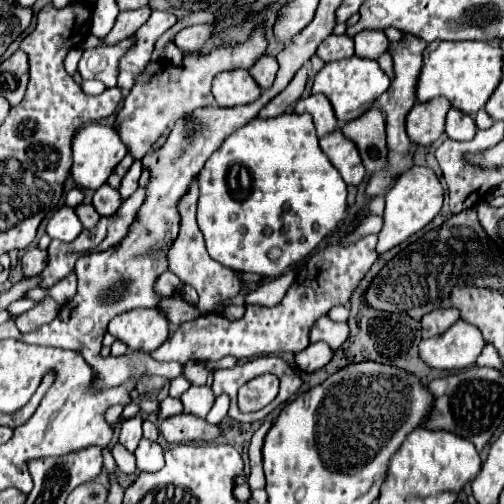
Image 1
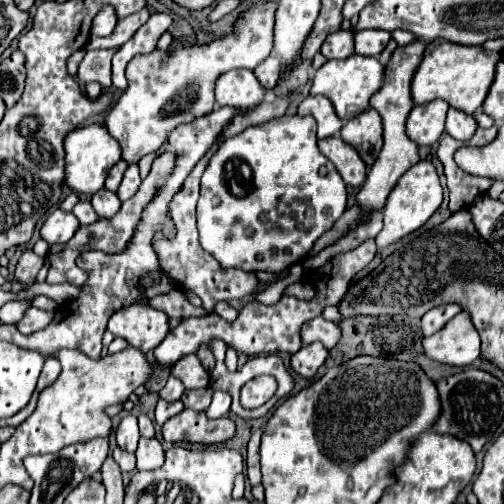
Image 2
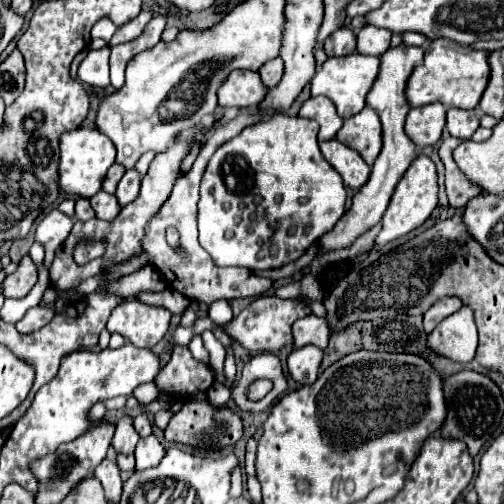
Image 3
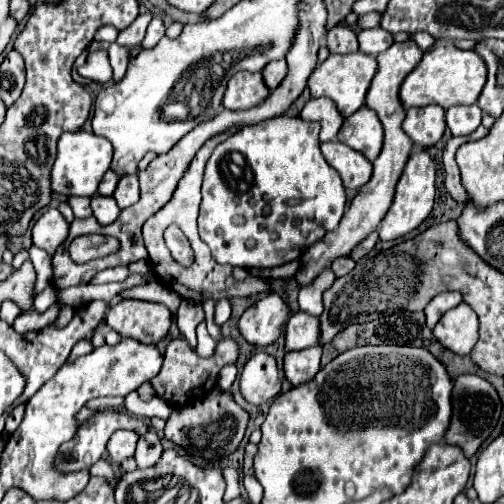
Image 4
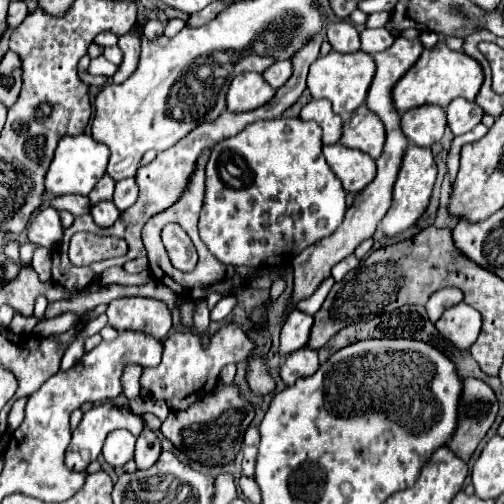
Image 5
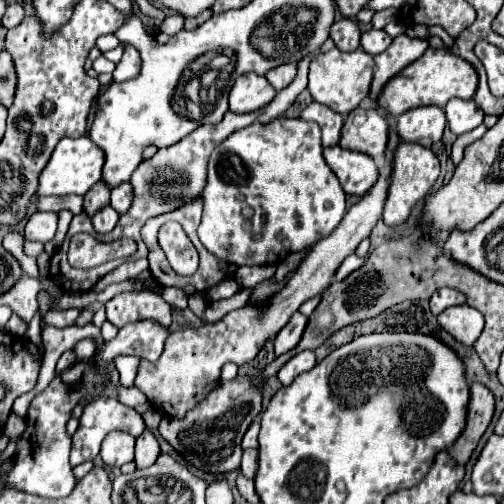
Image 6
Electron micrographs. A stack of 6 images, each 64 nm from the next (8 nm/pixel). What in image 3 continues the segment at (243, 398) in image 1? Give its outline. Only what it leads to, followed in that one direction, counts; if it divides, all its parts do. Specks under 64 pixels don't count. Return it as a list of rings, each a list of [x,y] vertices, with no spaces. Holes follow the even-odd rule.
[[[256,380],[256,382],[252,382],[248,386],[246,396],[248,396],[248,400],[262,400],[270,390],[272,390],[272,382],[270,380]]]

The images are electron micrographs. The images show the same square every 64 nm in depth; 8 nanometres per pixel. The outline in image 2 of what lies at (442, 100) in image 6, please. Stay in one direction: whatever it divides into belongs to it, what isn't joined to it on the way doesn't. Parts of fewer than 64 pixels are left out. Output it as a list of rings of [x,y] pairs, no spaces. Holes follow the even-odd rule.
[[[434,40],[426,44],[424,60],[418,66],[412,80],[414,104],[426,104],[436,98],[442,98],[452,108],[462,110],[466,114],[474,114],[476,108],[482,106],[494,82],[498,62],[500,62],[500,54],[486,50],[482,46],[462,46],[446,40]]]

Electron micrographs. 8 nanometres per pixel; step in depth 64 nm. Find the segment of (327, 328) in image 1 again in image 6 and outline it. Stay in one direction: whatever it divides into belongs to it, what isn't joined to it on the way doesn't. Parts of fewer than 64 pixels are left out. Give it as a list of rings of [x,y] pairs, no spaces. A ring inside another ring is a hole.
[[[294,312],[292,318],[288,320],[288,324],[276,334],[276,344],[274,344],[274,350],[276,350],[276,356],[280,354],[286,354],[290,350],[294,350],[302,338],[302,332],[308,324],[308,318],[300,312]]]

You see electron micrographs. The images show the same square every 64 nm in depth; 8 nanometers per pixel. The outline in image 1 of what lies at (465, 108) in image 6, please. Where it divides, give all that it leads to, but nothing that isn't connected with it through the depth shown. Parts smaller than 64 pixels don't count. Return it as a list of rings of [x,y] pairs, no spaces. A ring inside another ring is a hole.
[[[450,108],[448,116],[446,116],[446,134],[448,134],[448,138],[458,140],[458,142],[472,140],[476,134],[476,124],[474,124],[472,116],[468,116],[456,108]]]

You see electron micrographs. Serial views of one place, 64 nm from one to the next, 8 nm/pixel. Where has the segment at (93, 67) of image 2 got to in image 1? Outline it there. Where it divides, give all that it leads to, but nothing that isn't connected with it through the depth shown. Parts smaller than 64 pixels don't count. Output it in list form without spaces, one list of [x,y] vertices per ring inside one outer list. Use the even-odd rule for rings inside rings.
[[[134,36],[122,40],[120,44],[112,44],[112,46],[100,44],[96,48],[84,50],[84,54],[80,58],[78,72],[82,74],[84,80],[100,80],[108,88],[116,86],[118,62],[128,52],[128,48],[132,46],[132,42],[134,42]]]

